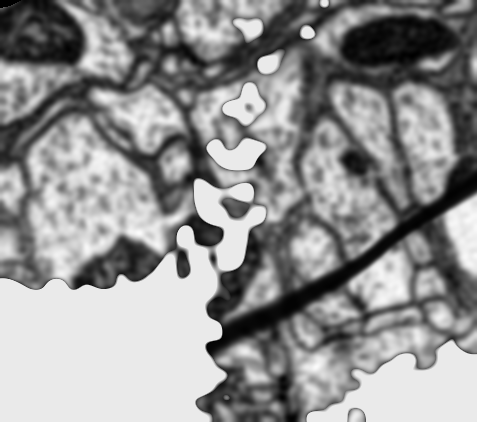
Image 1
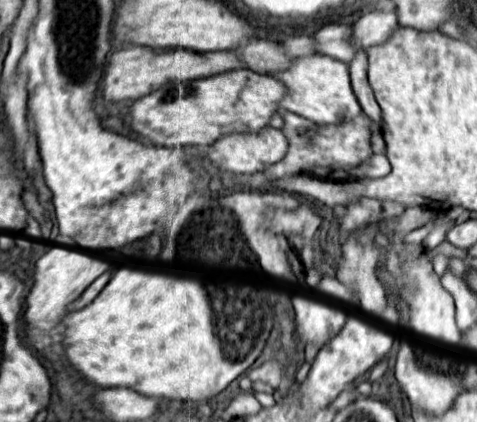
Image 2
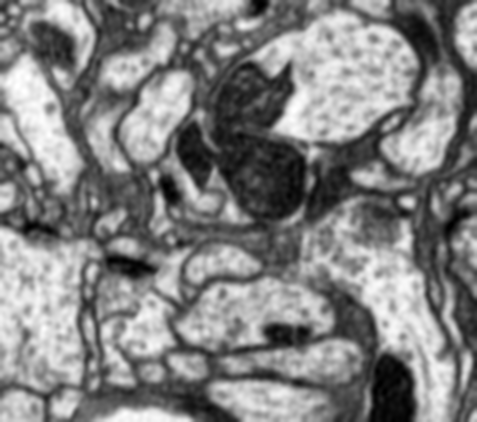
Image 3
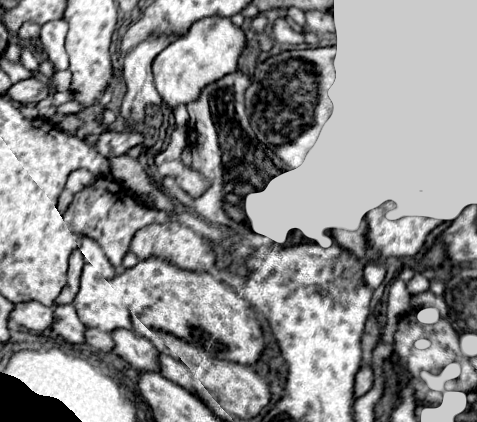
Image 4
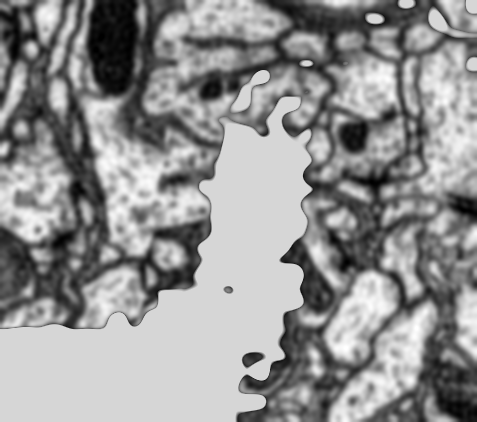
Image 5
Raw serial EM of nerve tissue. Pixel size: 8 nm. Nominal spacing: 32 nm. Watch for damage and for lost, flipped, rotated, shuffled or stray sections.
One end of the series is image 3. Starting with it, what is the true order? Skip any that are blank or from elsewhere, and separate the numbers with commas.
3, 4, 2, 5, 1

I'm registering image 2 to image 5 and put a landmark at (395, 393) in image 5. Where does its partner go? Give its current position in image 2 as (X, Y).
(368, 360)

